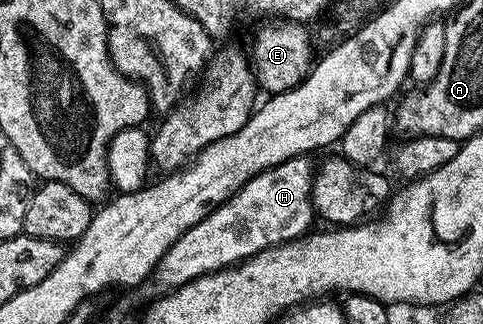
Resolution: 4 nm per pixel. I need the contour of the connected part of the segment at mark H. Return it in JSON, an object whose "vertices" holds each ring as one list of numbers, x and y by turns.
{"vertices":[[296,156,293,160,268,168,266,172,260,172,258,176,248,180,233,197,212,212,208,212,198,224,188,228,163,254,163,258,153,269,151,283,153,282,158,288,158,293,168,294,195,278,230,268,233,264,239,264,242,260,251,258,263,250,274,248,277,244,286,244,289,240,297,240,300,236,306,235,314,227,313,220,315,221,311,199,315,168,308,162,309,160,304,156]]}

